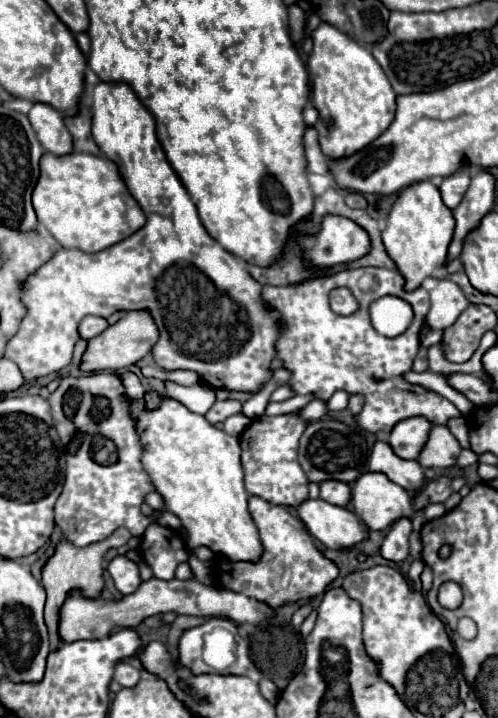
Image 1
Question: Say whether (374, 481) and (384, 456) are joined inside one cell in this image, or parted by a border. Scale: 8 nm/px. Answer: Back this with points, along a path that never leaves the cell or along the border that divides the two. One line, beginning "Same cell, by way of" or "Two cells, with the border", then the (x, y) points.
Two cells, with the border (369, 471), (383, 472), (383, 474), (389, 477), (389, 480), (399, 484), (399, 486), (413, 494)

